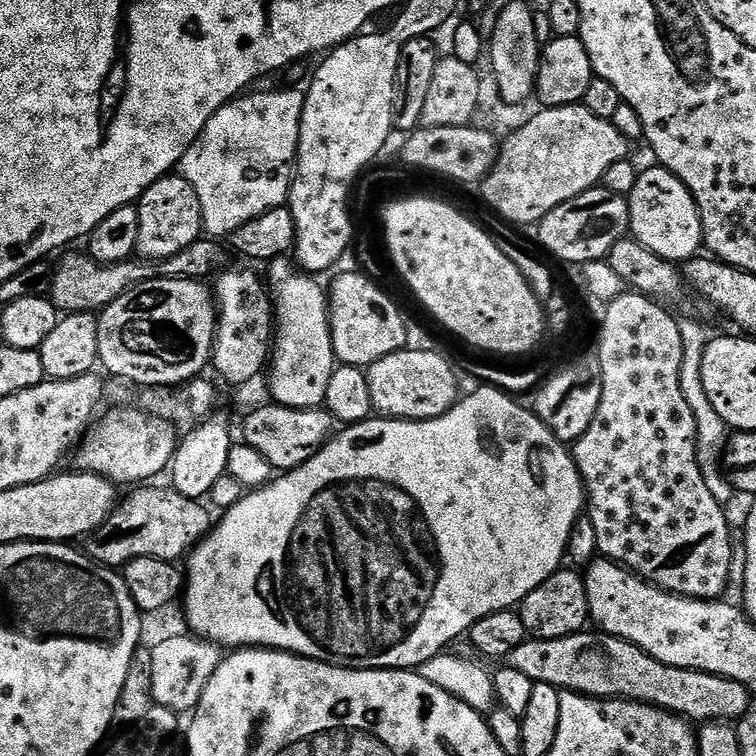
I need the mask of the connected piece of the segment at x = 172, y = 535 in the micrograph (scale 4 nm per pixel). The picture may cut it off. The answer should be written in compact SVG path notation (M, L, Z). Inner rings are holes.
M152 486L133 487L129 491L132 493L117 503L111 514L102 522L102 526L95 528L87 537L87 555L97 564L120 570L129 561L142 556L180 562L208 535L214 520L208 517L209 509L204 509L200 500L186 498L171 486L148 487Z

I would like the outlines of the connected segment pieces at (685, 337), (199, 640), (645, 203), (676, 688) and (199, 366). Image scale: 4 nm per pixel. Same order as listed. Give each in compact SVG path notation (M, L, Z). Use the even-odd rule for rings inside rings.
M684 318L680 320L680 333L682 334L682 370L680 371L680 381L682 382L682 398L686 398L686 406L694 414L696 423L696 458L700 461L700 466L704 470L704 481L710 486L710 494L721 502L728 502L731 496L734 496L734 489L727 479L720 477L721 469L715 468L712 463L717 463L718 453L726 444L726 425L722 418L718 418L718 410L710 406L710 398L706 398L706 390L702 386L702 354L706 354L706 346L710 339L710 333L699 324L696 318ZM688 319L688 320L686 320ZM720 471L720 472L719 472Z
M192 634L169 639L152 648L151 694L153 703L166 706L167 709L177 714L193 711L223 657L223 651L215 641Z
M651 166L637 175L634 190L626 197L630 210L630 232L646 250L658 254L663 260L687 262L701 251L704 231L698 206L690 190L672 172Z
M599 630L575 632L566 638L553 640L525 638L517 648L510 650L506 664L507 667L526 674L526 678L530 678L533 684L549 684L566 692L581 692L583 696L595 696L605 700L638 700L642 704L650 704L666 712L675 712L689 722L736 722L748 713L750 707L750 693L746 686L742 686L742 682L734 682L730 678L722 678L709 672L666 666L646 654L636 644Z
M165 276L126 290L99 313L99 363L112 376L125 376L149 389L164 390L197 379L212 358L218 309L214 292L199 280Z

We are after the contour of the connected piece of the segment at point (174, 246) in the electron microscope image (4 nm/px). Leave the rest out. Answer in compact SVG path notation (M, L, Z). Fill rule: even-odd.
M179 174L163 176L155 180L139 198L138 240L136 252L145 260L161 261L186 250L186 246L201 239L204 219L198 206L198 194L194 194L194 186L186 182Z

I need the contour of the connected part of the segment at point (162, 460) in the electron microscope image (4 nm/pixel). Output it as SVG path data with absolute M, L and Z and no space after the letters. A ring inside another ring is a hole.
M120 408L117 412L108 413L105 411L93 423L78 445L79 471L106 476L122 486L136 486L151 481L148 480L151 476L158 475L163 468L165 471L171 465L178 443L177 429L163 416L154 416L137 408Z

